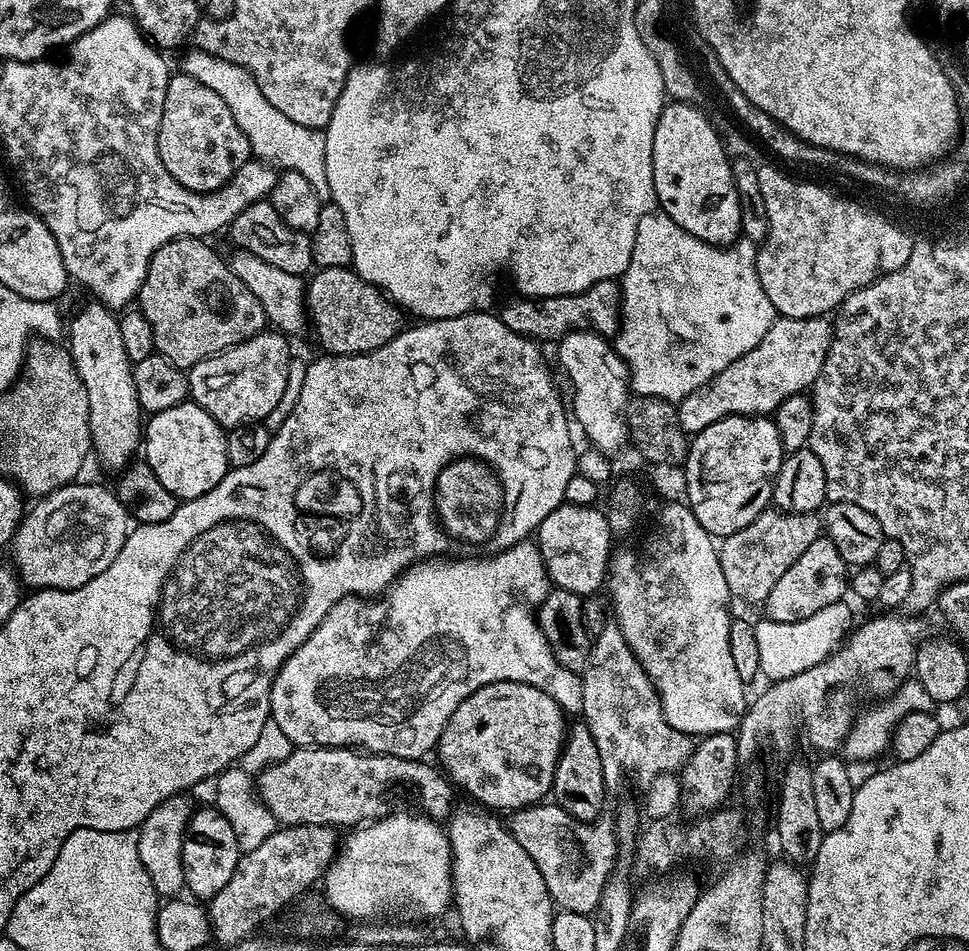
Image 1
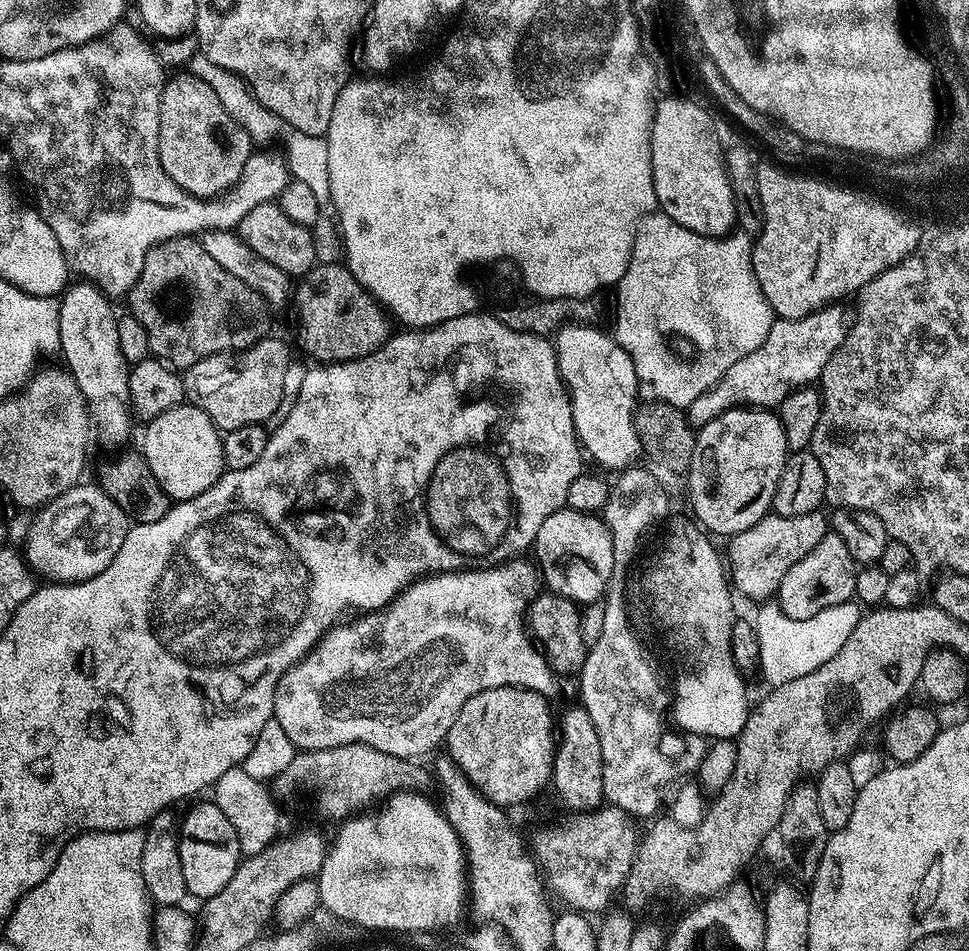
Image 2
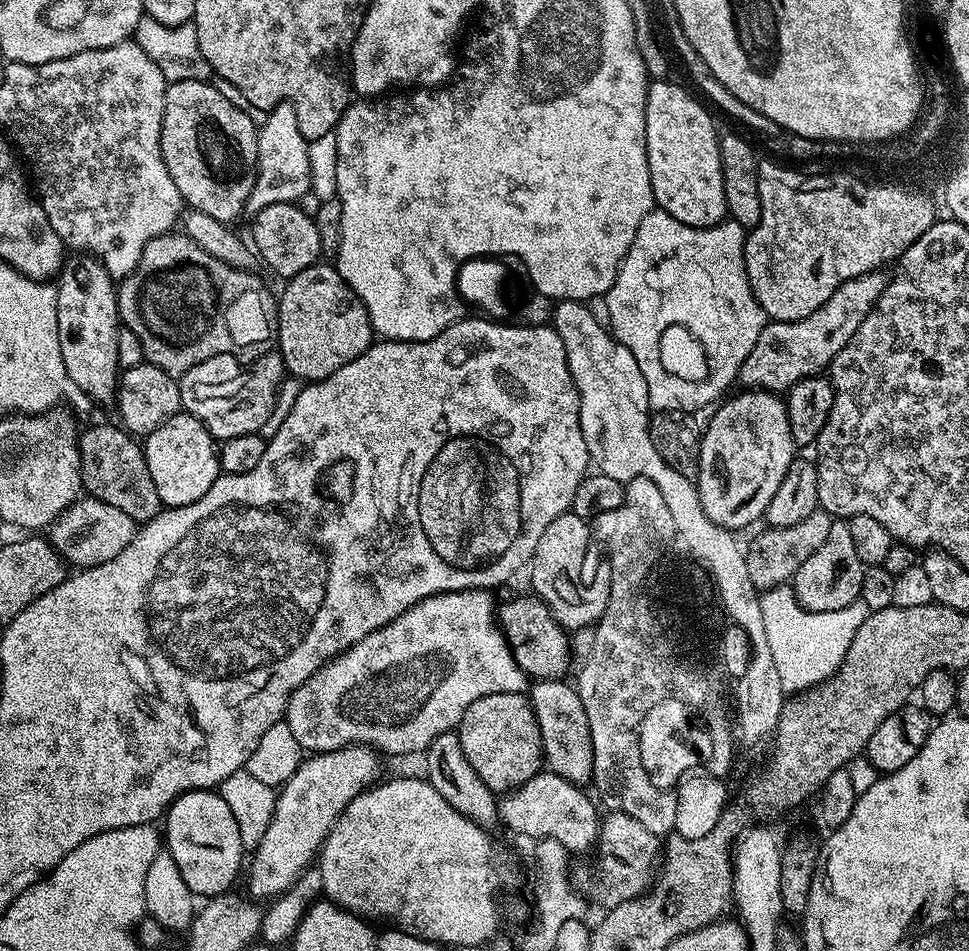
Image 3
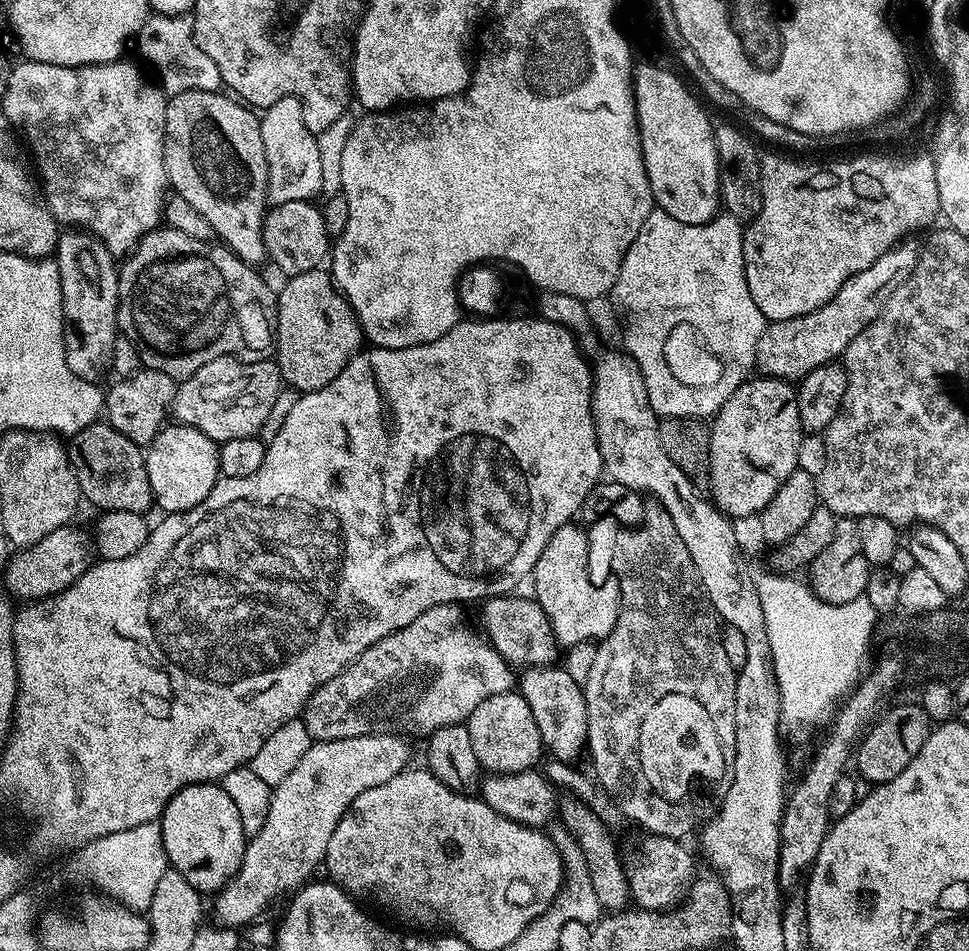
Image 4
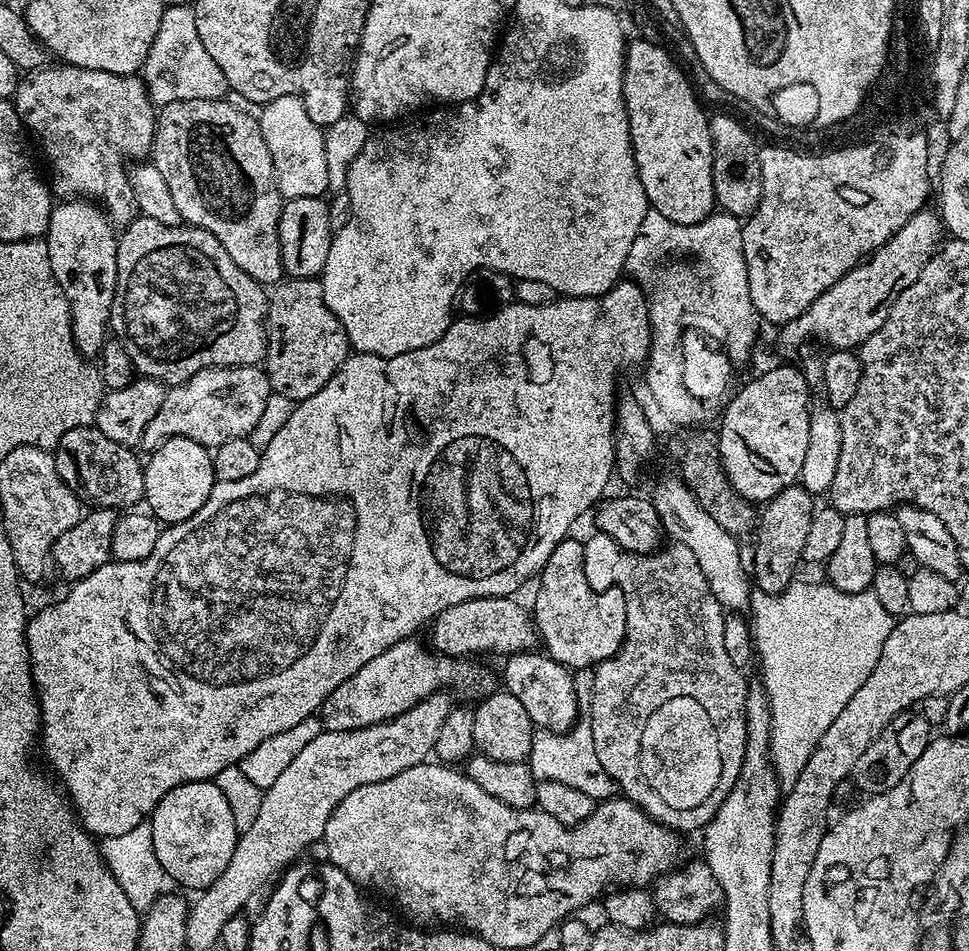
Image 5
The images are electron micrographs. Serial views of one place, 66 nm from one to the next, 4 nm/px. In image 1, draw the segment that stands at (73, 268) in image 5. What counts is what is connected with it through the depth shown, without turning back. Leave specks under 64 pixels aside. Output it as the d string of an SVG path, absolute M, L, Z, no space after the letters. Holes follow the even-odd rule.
M99 302L91 303L82 305L76 317L69 324L67 321L66 347L90 402L92 452L106 467L123 470L142 444L142 409L134 390L133 363L122 343L119 319L113 309Z

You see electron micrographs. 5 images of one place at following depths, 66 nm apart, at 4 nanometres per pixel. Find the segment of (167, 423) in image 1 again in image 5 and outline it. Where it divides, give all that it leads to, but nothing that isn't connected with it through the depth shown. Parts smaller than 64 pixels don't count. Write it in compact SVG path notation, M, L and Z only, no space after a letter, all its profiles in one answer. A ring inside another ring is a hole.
M175 436L164 440L144 464L144 498L147 511L161 525L177 524L202 510L202 502L210 498L210 490L216 484L212 465L212 452L194 438Z

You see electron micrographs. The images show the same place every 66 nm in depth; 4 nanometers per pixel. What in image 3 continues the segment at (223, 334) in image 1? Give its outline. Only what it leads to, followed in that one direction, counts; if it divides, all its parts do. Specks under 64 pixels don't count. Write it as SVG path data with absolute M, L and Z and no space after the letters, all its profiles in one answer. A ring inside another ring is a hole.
M165 234L159 236L148 243L146 250L142 250L142 258L138 258L138 266L134 266L132 273L125 280L119 281L116 305L120 311L121 325L134 330L135 336L138 337L138 342L142 342L142 354L147 363L166 370L166 374L177 378L182 377L186 374L186 370L198 366L198 362L206 362L206 358L214 358L218 354L226 354L227 352L236 354L239 353L239 348L252 348L255 344L264 344L267 340L271 341L273 339L278 300L275 295L271 296L268 293L267 286L255 276L256 274L252 270L235 268L226 262L218 262L218 258L206 254L206 250L202 250L202 246L194 243L189 236L183 234Z

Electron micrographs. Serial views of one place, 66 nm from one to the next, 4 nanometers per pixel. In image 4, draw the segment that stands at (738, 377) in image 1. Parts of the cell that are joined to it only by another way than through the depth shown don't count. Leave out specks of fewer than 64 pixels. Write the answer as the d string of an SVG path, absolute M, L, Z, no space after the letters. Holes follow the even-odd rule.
M901 242L882 254L878 262L854 274L840 287L838 294L818 310L798 318L769 323L762 338L758 338L755 367L761 368L759 371L765 376L796 382L810 370L843 357L846 346L850 346L850 342L854 342L854 338L858 338L858 334L878 318L890 294L912 273L917 255L917 245Z

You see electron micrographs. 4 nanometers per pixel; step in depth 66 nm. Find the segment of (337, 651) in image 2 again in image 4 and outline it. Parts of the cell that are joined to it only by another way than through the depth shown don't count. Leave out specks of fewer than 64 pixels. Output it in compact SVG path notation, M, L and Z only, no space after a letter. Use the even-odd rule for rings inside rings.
M439 604L418 614L410 626L402 626L394 634L382 638L382 642L374 642L374 646L367 648L339 676L320 685L302 713L304 725L313 741L358 738L371 732L424 738L442 726L465 723L475 708L486 702L486 698L513 691L513 669L492 649L487 639L476 637L470 629L464 628L460 610L460 604Z

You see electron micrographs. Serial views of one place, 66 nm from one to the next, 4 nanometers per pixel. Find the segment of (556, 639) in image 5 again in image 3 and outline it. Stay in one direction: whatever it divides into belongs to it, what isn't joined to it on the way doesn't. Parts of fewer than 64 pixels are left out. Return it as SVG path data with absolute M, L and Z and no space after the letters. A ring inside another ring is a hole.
M571 510L563 512L546 526L530 561L531 591L548 605L554 618L566 630L591 629L602 618L608 601L605 581L596 580L593 584L584 581L584 563L592 544L592 532L588 528L591 528L589 521L578 518Z

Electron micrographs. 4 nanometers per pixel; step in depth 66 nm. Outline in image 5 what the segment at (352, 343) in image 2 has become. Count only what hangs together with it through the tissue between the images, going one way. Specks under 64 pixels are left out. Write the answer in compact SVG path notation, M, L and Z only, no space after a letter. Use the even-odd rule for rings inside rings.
M288 278L271 289L268 297L268 352L262 367L268 373L275 395L299 402L318 394L349 355L346 330L330 306L326 306L319 279Z

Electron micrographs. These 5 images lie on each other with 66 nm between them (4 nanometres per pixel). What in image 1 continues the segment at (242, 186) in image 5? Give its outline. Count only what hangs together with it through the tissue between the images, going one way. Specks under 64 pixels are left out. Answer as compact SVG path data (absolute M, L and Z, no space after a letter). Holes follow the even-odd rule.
M172 74L166 86L166 102L162 106L162 122L156 135L158 154L162 158L162 166L170 170L170 174L179 184L186 186L191 192L217 192L240 167L250 159L250 149L246 134L234 122L234 114L230 114L230 106L210 90L210 86L202 86L198 78L183 74Z

